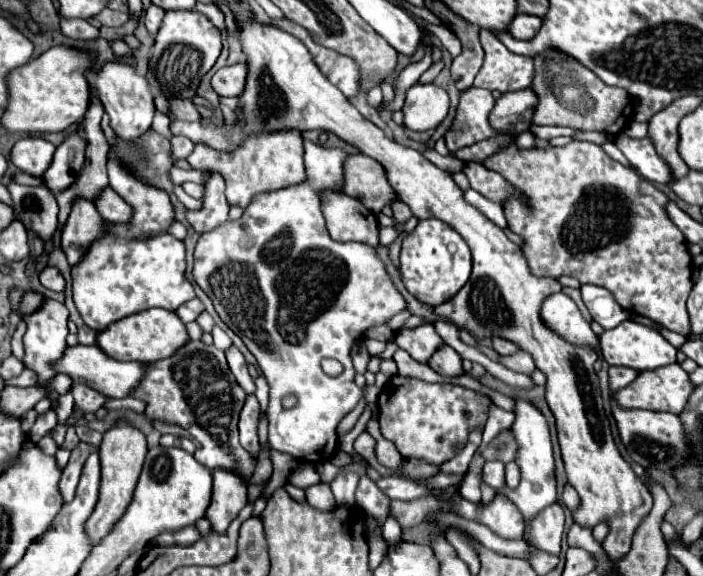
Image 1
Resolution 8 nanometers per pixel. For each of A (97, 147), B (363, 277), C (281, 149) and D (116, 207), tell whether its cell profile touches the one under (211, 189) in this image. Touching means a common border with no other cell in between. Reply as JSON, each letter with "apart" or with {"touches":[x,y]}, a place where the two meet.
{"A":"apart","B":{"touches":[214,228]},"C":{"touches":[225,186]},"D":"apart"}

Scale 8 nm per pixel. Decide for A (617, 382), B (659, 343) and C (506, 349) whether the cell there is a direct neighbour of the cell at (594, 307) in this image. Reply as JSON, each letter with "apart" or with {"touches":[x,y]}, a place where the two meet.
{"A":"apart","B":{"touches":[618,324]},"C":"apart"}

